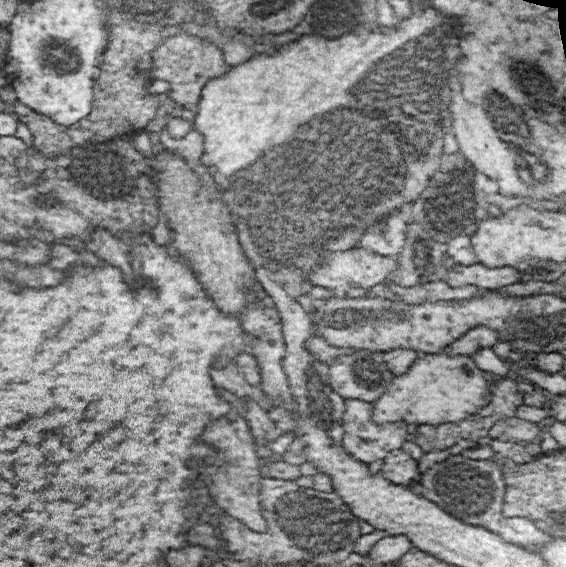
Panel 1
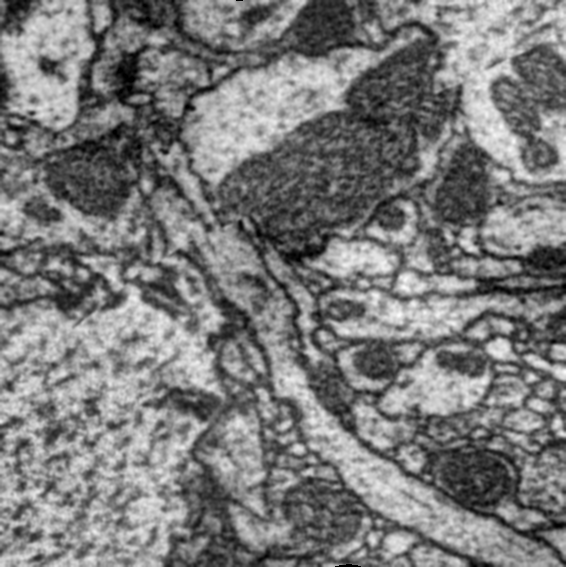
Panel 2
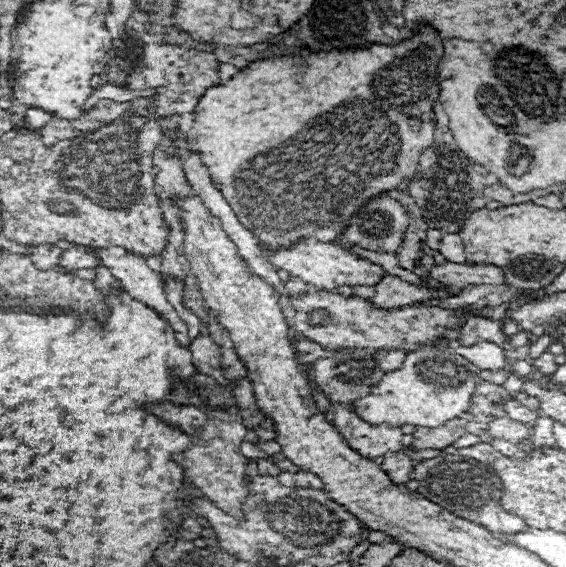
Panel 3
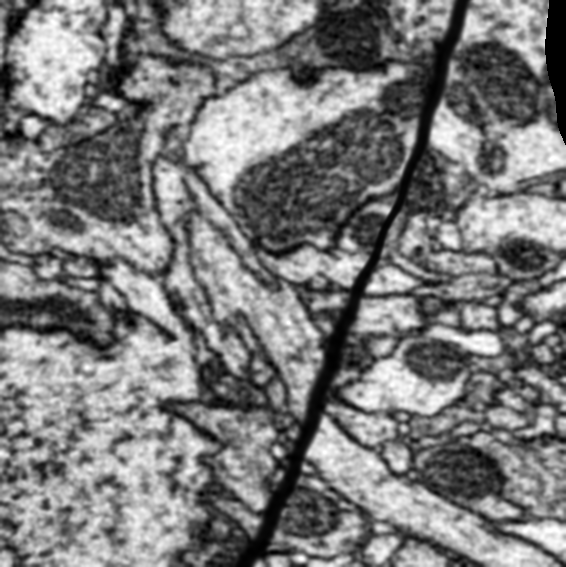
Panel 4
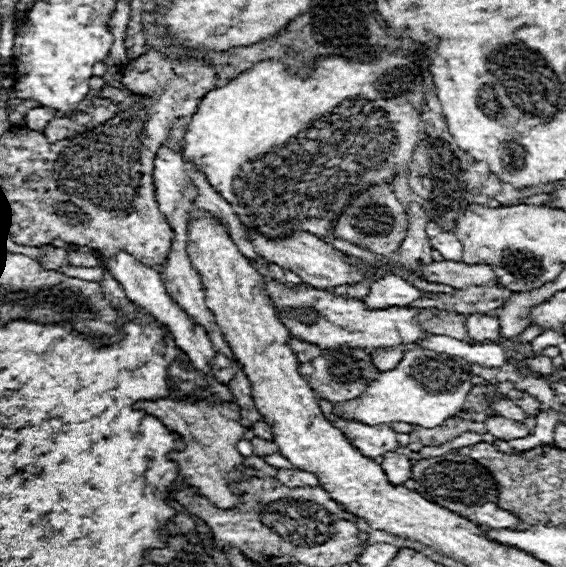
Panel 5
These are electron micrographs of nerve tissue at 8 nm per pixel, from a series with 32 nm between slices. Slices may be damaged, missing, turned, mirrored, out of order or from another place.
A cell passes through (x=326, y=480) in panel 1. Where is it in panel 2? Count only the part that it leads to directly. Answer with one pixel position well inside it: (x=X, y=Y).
(x=328, y=472)

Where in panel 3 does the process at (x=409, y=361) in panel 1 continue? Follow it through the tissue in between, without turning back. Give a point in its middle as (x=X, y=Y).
(x=391, y=361)

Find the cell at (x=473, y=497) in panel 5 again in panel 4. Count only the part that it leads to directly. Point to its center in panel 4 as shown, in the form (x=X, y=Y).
(x=471, y=480)

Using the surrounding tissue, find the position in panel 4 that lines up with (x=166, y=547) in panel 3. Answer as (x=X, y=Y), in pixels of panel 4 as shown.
(x=199, y=550)

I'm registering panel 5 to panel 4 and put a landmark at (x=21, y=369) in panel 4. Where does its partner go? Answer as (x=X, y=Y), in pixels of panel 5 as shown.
(x=24, y=360)

